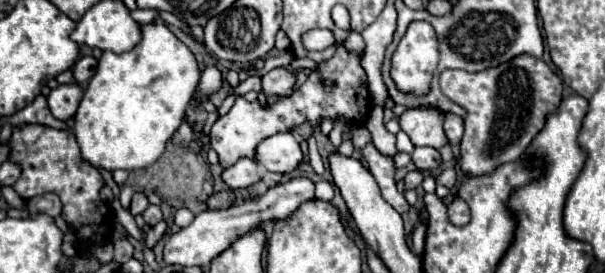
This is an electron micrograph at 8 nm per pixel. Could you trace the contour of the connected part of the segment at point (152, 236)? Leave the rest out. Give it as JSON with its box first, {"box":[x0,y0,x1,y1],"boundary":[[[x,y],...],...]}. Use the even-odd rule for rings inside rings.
{"box":[145,222,167,248],"boundary":[[[165,222],[155,224],[155,226],[145,234],[145,246],[147,246],[147,248],[153,248],[153,246],[157,244],[157,240],[163,236],[165,228],[167,228],[167,224],[165,224]]]}

